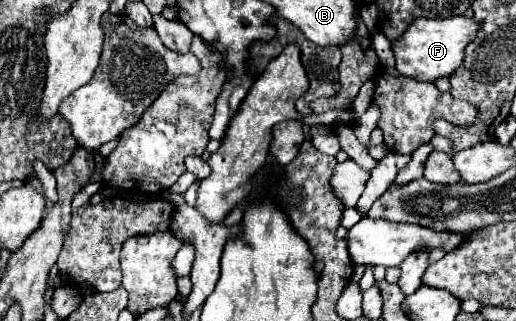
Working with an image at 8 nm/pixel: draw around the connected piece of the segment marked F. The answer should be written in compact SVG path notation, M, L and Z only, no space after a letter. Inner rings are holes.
M450 17L450 19L416 19L398 43L392 45L396 55L396 69L420 81L436 81L440 77L450 77L464 59L464 49L474 41L480 23L474 17Z

